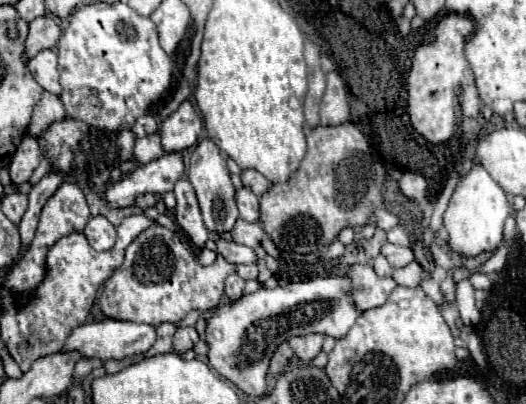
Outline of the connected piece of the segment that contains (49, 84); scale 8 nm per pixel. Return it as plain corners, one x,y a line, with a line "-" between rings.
52,49
40,51
34,59
30,59
28,69
32,73
32,77
38,81
38,85
42,85
46,91
60,95
62,87
58,83
58,69
56,69
56,53

